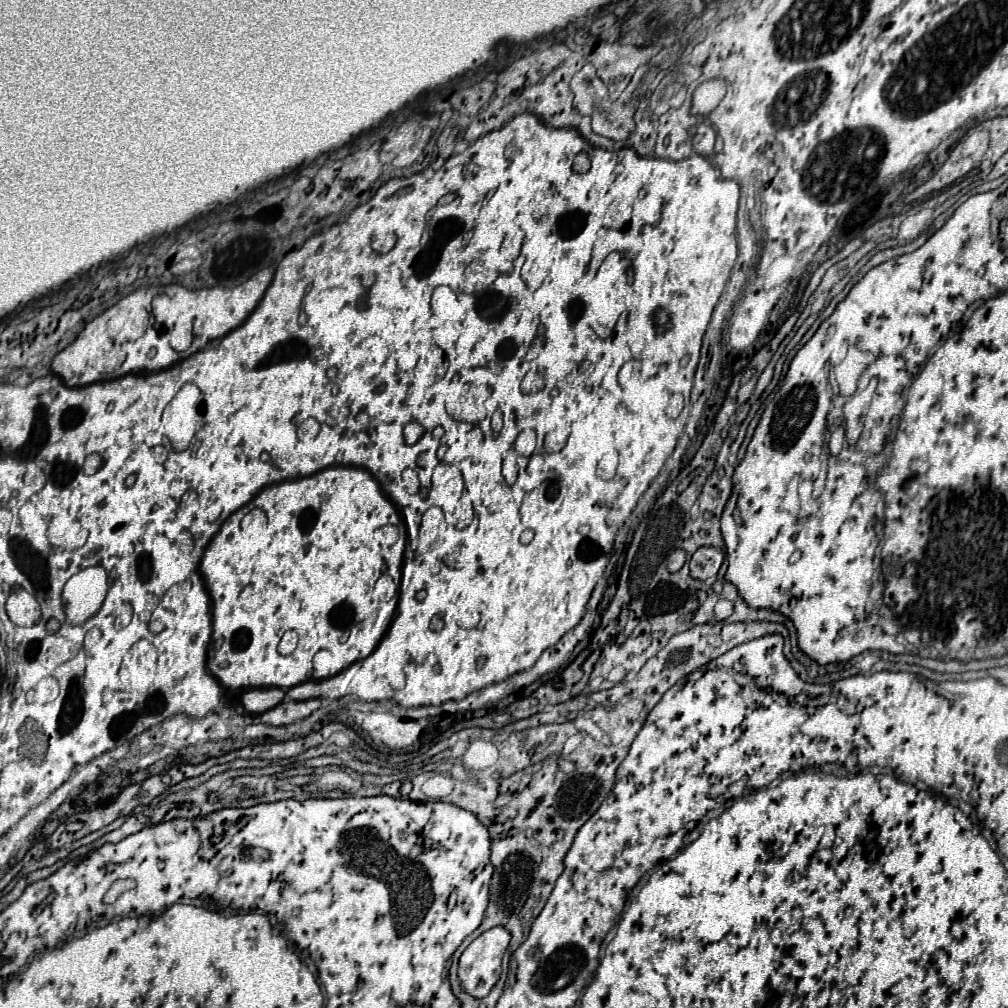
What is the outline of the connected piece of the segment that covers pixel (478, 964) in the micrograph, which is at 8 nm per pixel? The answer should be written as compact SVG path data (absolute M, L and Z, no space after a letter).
M492 927L474 939L460 957L462 989L472 997L486 997L500 979L500 963L510 943L506 927Z

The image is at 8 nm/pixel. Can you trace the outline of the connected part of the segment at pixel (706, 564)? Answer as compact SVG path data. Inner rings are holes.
M700 547L690 557L690 575L694 579L700 579L700 581L712 579L712 577L716 577L722 561L724 561L722 549L716 549L716 547Z

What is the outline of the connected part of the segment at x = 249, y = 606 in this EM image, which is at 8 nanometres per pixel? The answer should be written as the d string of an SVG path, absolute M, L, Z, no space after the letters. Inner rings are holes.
M327 467L314 475L280 481L262 489L248 505L224 521L200 561L200 573L214 603L212 641L208 647L210 673L234 697L242 693L242 687L290 689L308 679L322 680L314 679L314 661L320 663L320 657L314 659L314 655L322 649L328 649L338 661L338 665L330 665L330 677L368 657L394 619L399 591L394 581L400 581L404 545L406 527L400 513L382 495L366 469ZM388 525L396 527L396 541L388 539ZM288 629L294 629L300 641L296 651L284 657L276 647Z

